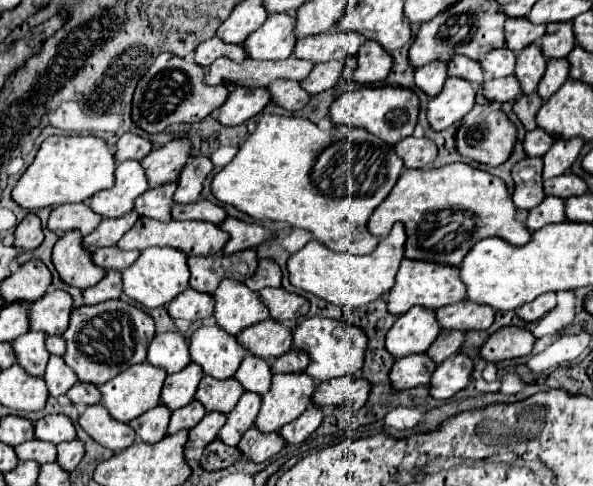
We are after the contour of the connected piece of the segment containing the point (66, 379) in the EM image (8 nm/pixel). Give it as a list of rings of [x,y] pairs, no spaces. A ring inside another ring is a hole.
[[[51,356],[49,358],[49,364],[47,364],[47,370],[45,370],[43,378],[47,382],[49,394],[55,396],[55,398],[65,394],[77,382],[75,372],[67,366],[67,362],[61,356]]]

